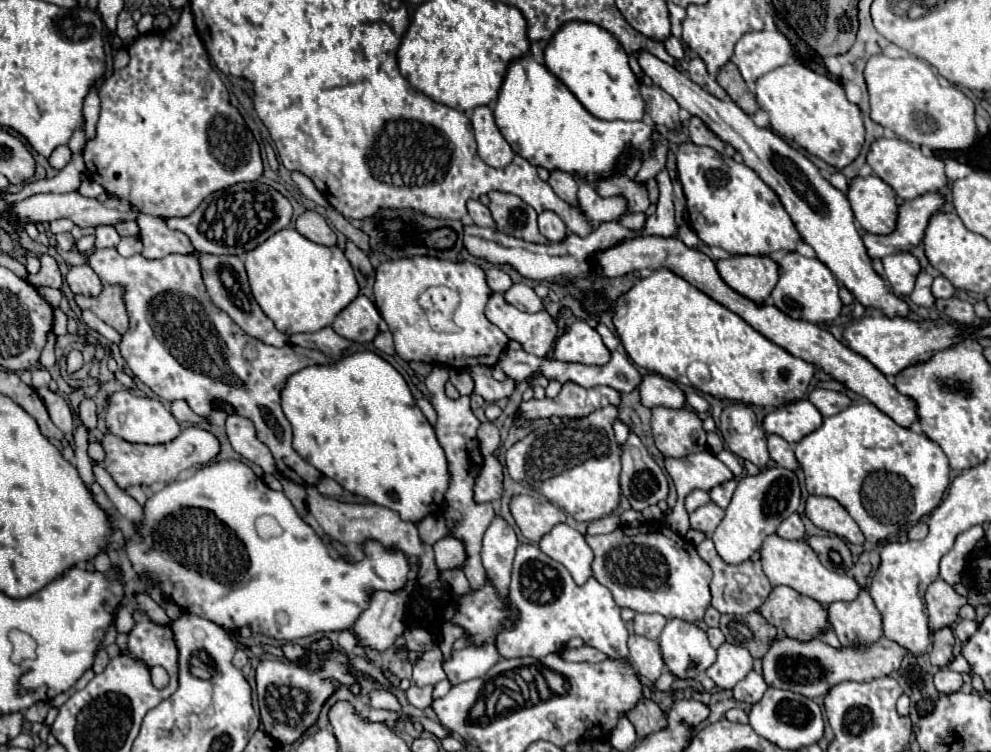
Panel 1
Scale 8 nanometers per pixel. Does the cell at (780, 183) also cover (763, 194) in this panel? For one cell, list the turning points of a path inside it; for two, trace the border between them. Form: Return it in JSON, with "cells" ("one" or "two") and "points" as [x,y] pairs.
{"cells":"two","points":[[740,160],[747,167],[753,169],[777,193],[785,211],[787,211],[797,231],[801,234],[803,242]]}

